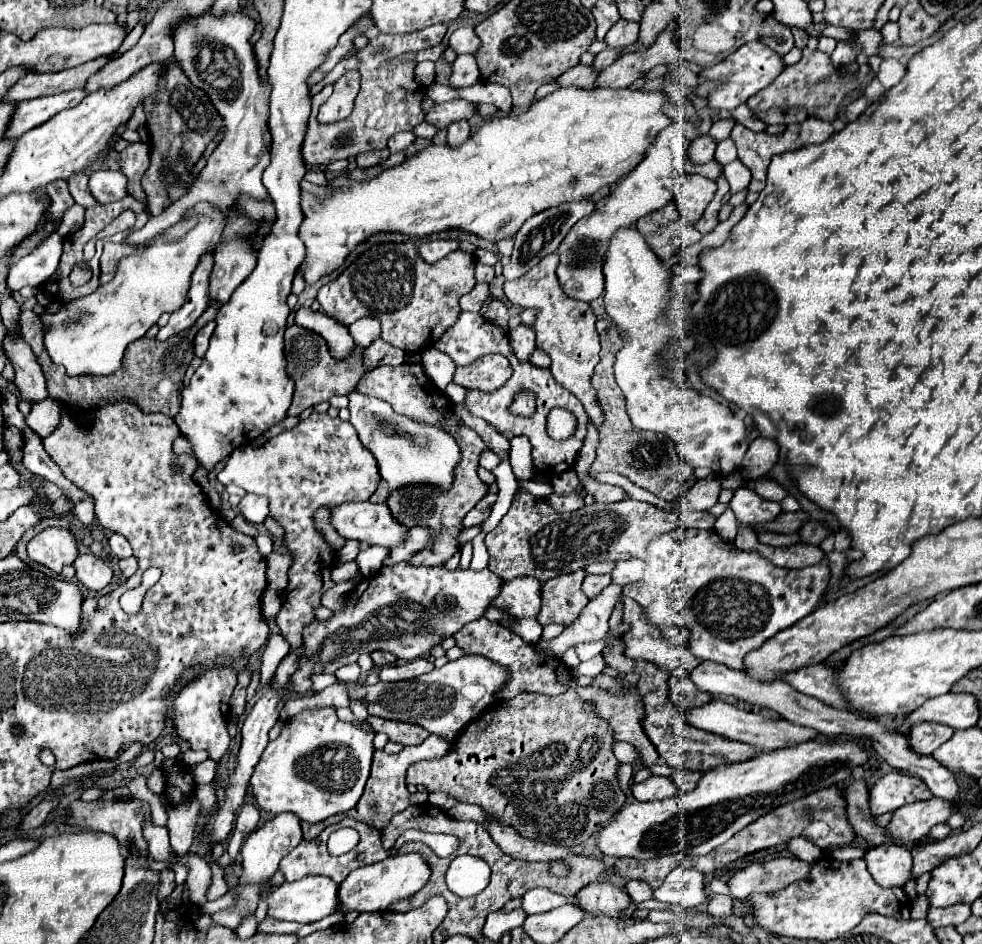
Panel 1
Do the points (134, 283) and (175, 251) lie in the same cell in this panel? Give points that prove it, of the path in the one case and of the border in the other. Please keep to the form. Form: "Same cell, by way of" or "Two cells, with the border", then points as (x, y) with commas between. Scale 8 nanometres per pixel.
Same cell, by way of (137, 283)

